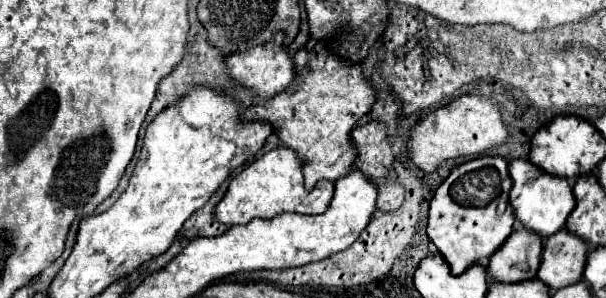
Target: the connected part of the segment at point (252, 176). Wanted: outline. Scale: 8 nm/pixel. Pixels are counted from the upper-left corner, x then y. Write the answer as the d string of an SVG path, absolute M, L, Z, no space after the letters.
M277 147L263 157L247 165L231 183L225 197L215 207L215 219L225 225L245 225L255 217L273 219L281 213L303 213L317 215L323 213L333 199L333 183L319 181L313 191L307 191L303 185L301 161L295 157L295 151Z

